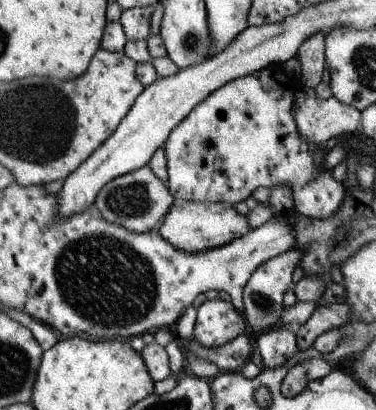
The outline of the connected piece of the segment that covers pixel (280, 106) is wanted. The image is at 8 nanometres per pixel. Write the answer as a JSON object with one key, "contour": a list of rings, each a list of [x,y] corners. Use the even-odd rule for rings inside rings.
{"contour":[[[266,67],[250,74],[232,79],[226,84],[223,84],[220,88],[211,92],[206,98],[202,99],[194,108],[183,118],[166,137],[166,142],[163,144],[165,152],[167,177],[165,184],[169,190],[169,194],[173,198],[179,198],[185,201],[196,201],[205,203],[228,203],[234,205],[236,202],[244,201],[248,196],[251,196],[253,190],[258,186],[264,186],[266,188],[271,187],[287,187],[290,189],[291,200],[293,201],[294,210],[300,214],[307,216],[308,218],[323,219],[328,218],[339,207],[344,196],[343,185],[330,175],[330,169],[324,169],[324,156],[328,151],[325,151],[322,143],[315,143],[303,139],[297,131],[293,114],[293,102],[294,95],[297,96],[298,91],[302,90],[302,84],[295,77],[291,77],[288,73],[285,73],[281,67]]]}

